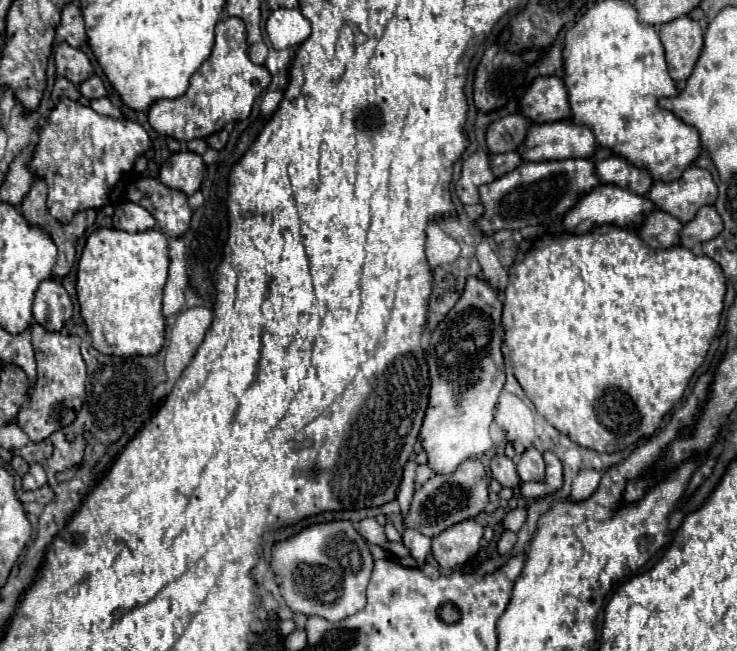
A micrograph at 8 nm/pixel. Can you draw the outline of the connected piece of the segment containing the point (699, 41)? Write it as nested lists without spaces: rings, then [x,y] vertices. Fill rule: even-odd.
[[[678,16],[672,22],[660,26],[660,40],[666,50],[668,72],[674,82],[684,82],[700,56],[704,46],[704,30],[700,22],[692,20],[690,16]]]

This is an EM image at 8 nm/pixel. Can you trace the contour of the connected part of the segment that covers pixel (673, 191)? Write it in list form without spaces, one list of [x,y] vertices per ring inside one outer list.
[[[690,166],[674,182],[654,182],[648,200],[662,212],[668,212],[676,220],[690,222],[702,206],[712,206],[716,202],[716,184],[708,170]]]

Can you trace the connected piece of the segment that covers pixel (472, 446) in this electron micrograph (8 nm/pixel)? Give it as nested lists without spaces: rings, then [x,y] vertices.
[[[468,278],[464,294],[454,304],[454,308],[446,314],[446,318],[436,326],[428,346],[428,376],[430,376],[430,394],[428,394],[428,408],[422,420],[422,428],[418,440],[422,442],[422,450],[428,454],[428,466],[434,474],[452,474],[460,462],[468,458],[482,456],[492,448],[490,438],[490,422],[494,414],[494,406],[498,394],[504,386],[504,358],[502,358],[502,338],[504,330],[500,324],[502,318],[502,302],[500,294],[488,286],[488,282],[478,278]]]

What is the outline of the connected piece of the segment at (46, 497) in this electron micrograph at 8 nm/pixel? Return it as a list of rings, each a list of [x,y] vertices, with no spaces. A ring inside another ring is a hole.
[[[42,486],[40,490],[30,490],[30,492],[24,492],[20,496],[20,502],[40,502],[40,504],[48,504],[50,500],[54,500],[54,492],[50,490],[50,486]]]

